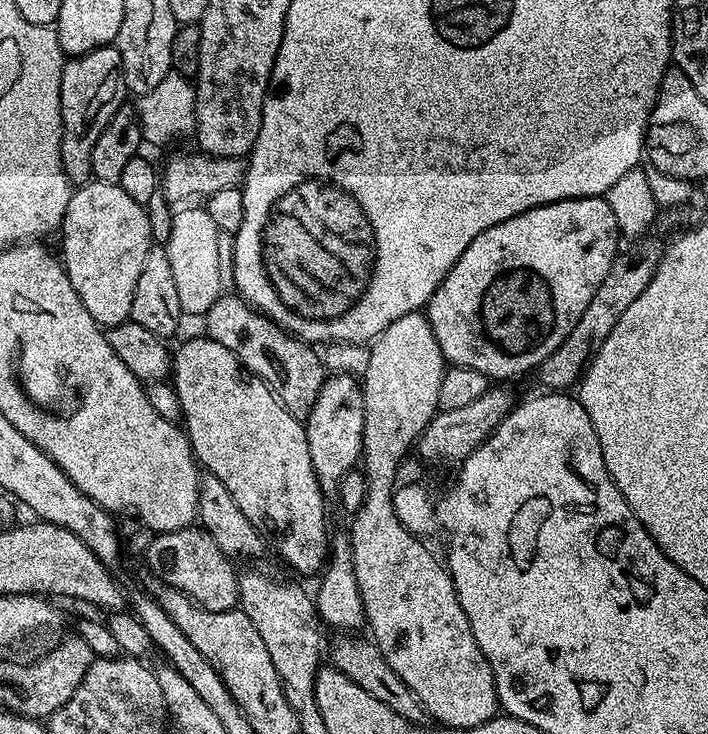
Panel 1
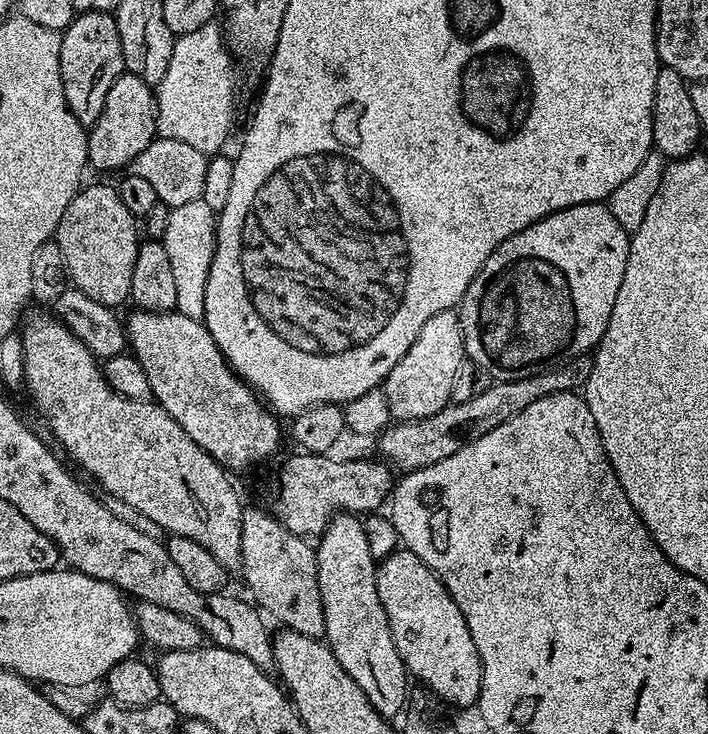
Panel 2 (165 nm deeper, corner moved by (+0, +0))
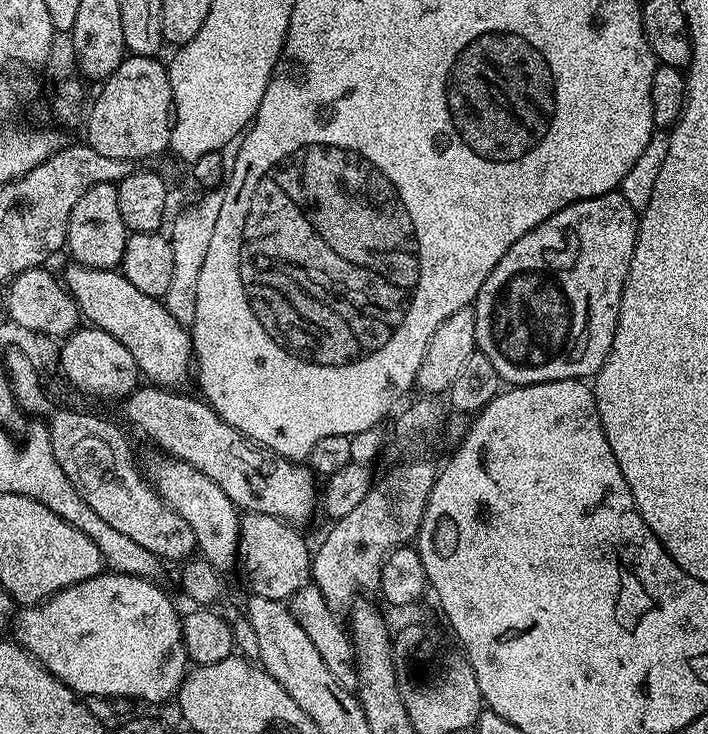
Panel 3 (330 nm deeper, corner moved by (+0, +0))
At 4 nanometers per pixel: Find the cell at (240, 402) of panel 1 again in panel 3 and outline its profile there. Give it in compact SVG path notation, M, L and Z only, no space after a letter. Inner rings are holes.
M75 262L69 263L69 268L62 272L62 283L74 298L74 302L80 307L81 317L91 327L106 330L106 334L114 334L126 350L134 358L141 377L149 385L157 388L170 388L173 390L183 389L184 383L190 380L190 363L193 361L192 337L189 329L178 323L167 311L164 304L157 297L150 294L142 294L131 282L126 282L124 273L111 268L87 268Z

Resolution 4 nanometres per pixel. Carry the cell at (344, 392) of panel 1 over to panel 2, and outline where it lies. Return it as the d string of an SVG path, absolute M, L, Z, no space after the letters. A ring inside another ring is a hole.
M337 512L332 521L325 526L318 537L316 550L316 573L318 574L318 594L324 611L324 634L328 648L338 658L342 670L362 686L362 694L374 706L374 710L385 718L393 718L404 708L404 695L408 692L410 677L402 658L394 646L394 634L390 634L390 622L382 602L378 598L376 585L376 566L378 561L370 554L370 545L366 543L364 521L351 512Z

